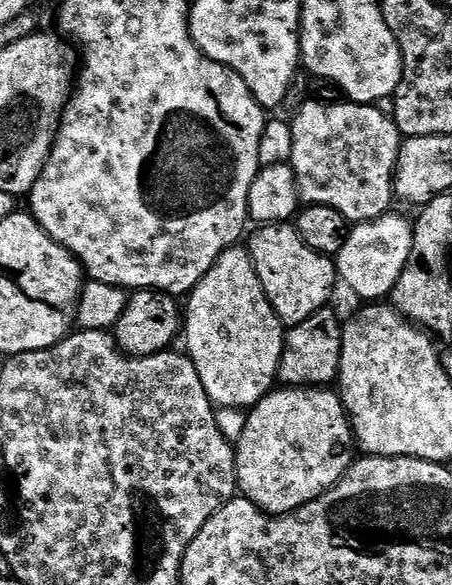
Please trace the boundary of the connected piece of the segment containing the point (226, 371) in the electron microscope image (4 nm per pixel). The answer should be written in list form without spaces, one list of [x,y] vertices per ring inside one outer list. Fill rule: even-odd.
[[[242,247],[227,249],[223,252],[218,258],[217,263],[210,269],[208,276],[205,276],[200,283],[195,285],[193,290],[187,296],[186,301],[188,301],[188,303],[187,305],[186,303],[184,305],[184,322],[182,325],[184,339],[186,337],[187,350],[185,349],[185,352],[196,367],[197,373],[200,375],[201,383],[204,384],[205,393],[209,395],[211,401],[217,408],[221,409],[221,407],[226,407],[228,409],[243,409],[243,411],[254,408],[267,396],[269,392],[273,390],[273,387],[275,386],[273,383],[274,381],[276,383],[279,378],[280,364],[286,348],[286,327],[282,323],[282,320],[280,320],[280,316],[273,305],[271,298],[269,297],[268,299],[266,296],[268,296],[266,289],[257,276],[257,271],[255,271],[250,254]],[[226,307],[235,309],[238,319],[228,319],[227,315],[224,314]]]

